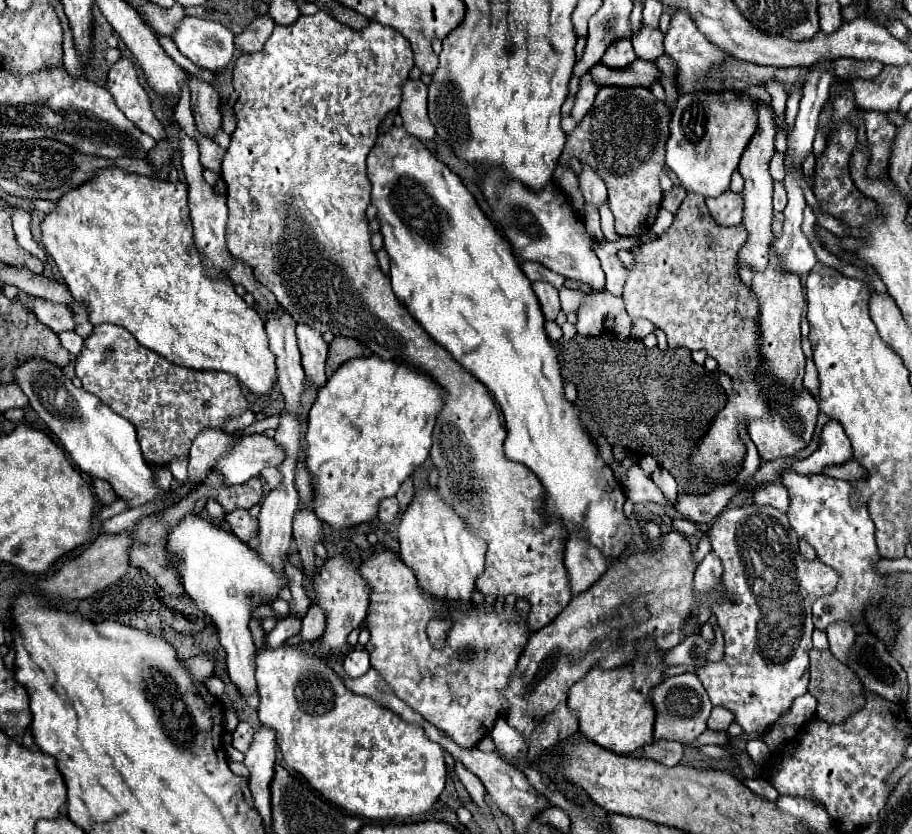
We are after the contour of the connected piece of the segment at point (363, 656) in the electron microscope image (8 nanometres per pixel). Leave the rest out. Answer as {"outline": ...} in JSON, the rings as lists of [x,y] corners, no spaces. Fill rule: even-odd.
{"outline":[[[350,651],[344,661],[344,671],[348,677],[362,677],[368,669],[370,669],[370,659],[368,659],[368,653],[366,651]]]}

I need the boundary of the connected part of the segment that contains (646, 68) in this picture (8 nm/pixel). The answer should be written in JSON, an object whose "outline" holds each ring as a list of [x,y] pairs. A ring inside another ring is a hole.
{"outline":[[[634,59],[628,69],[608,69],[602,63],[590,69],[594,81],[604,85],[624,85],[624,87],[650,87],[660,81],[664,73],[656,67],[656,63],[648,63],[644,59]]]}

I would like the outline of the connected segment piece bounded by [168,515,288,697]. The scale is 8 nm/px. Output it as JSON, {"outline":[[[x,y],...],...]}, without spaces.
{"outline":[[[188,515],[184,517],[168,537],[168,551],[178,557],[180,577],[184,579],[186,595],[194,599],[194,603],[212,617],[218,627],[220,645],[228,657],[228,675],[232,683],[240,689],[242,697],[250,697],[256,693],[254,681],[254,657],[256,649],[252,643],[252,635],[248,635],[248,619],[252,611],[260,605],[260,599],[268,599],[280,591],[284,583],[288,583],[286,575],[280,577],[272,567],[262,563],[258,553],[242,543],[234,533],[212,527],[208,521]]]}

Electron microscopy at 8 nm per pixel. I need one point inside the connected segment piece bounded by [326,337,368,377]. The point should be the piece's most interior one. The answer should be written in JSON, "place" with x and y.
{"place":[341,349]}

